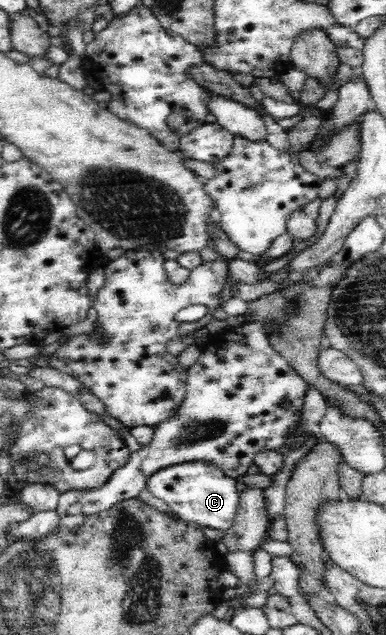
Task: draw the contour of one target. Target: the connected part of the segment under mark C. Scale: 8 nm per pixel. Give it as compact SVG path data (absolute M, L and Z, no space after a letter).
M190 462L174 463L171 467L162 468L148 480L146 488L187 523L195 522L199 526L225 531L234 522L240 500L236 483L237 480L224 476L220 467L212 466L212 463Z

